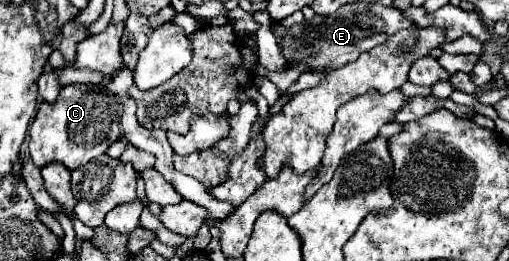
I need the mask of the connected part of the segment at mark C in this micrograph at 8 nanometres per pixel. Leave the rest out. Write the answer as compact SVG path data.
M71 84L61 88L53 106L47 102L39 106L29 128L29 152L37 168L61 162L69 170L75 170L85 166L91 158L105 154L119 136L119 104L115 94L103 84Z

